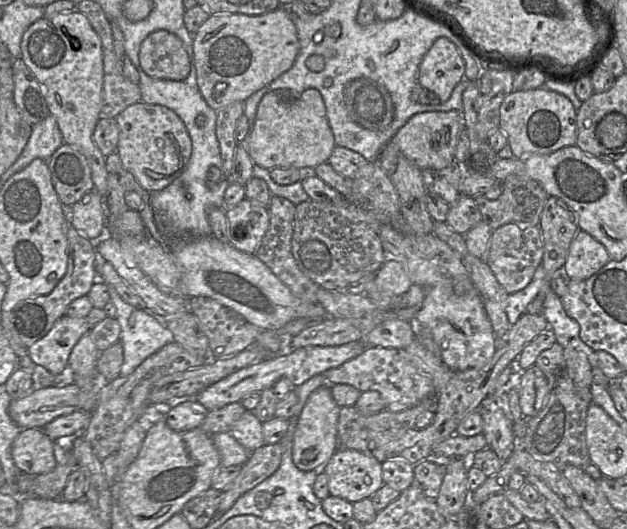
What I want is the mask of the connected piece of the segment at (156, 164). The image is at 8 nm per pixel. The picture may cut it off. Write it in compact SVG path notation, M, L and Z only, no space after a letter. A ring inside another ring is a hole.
M142 101L128 106L115 118L119 127L117 153L122 166L148 192L162 190L185 170L192 152L183 121L171 109Z

